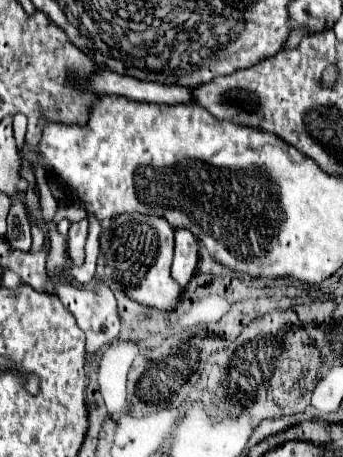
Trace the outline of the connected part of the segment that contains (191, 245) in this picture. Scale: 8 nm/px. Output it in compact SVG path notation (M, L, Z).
M177 229L175 231L175 259L173 259L171 275L181 287L185 287L189 283L189 279L195 275L197 261L199 261L197 239L193 237L191 231Z

